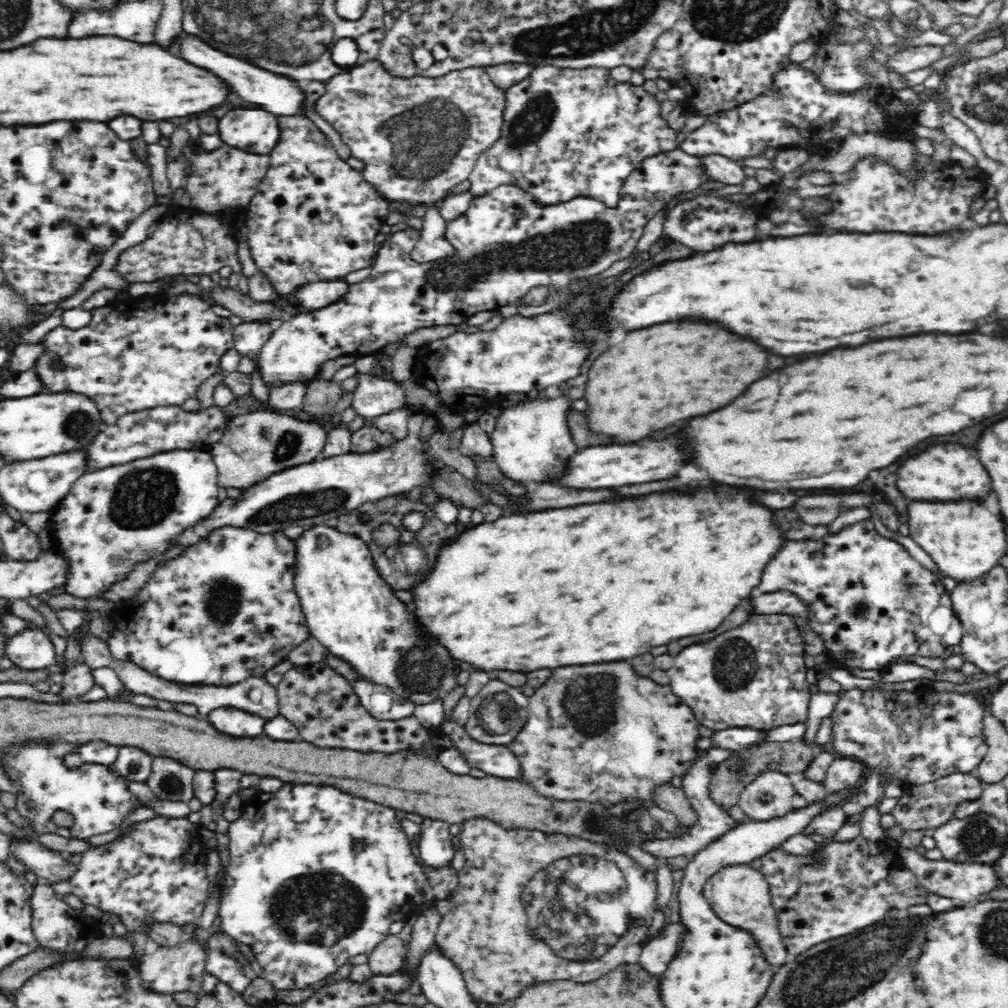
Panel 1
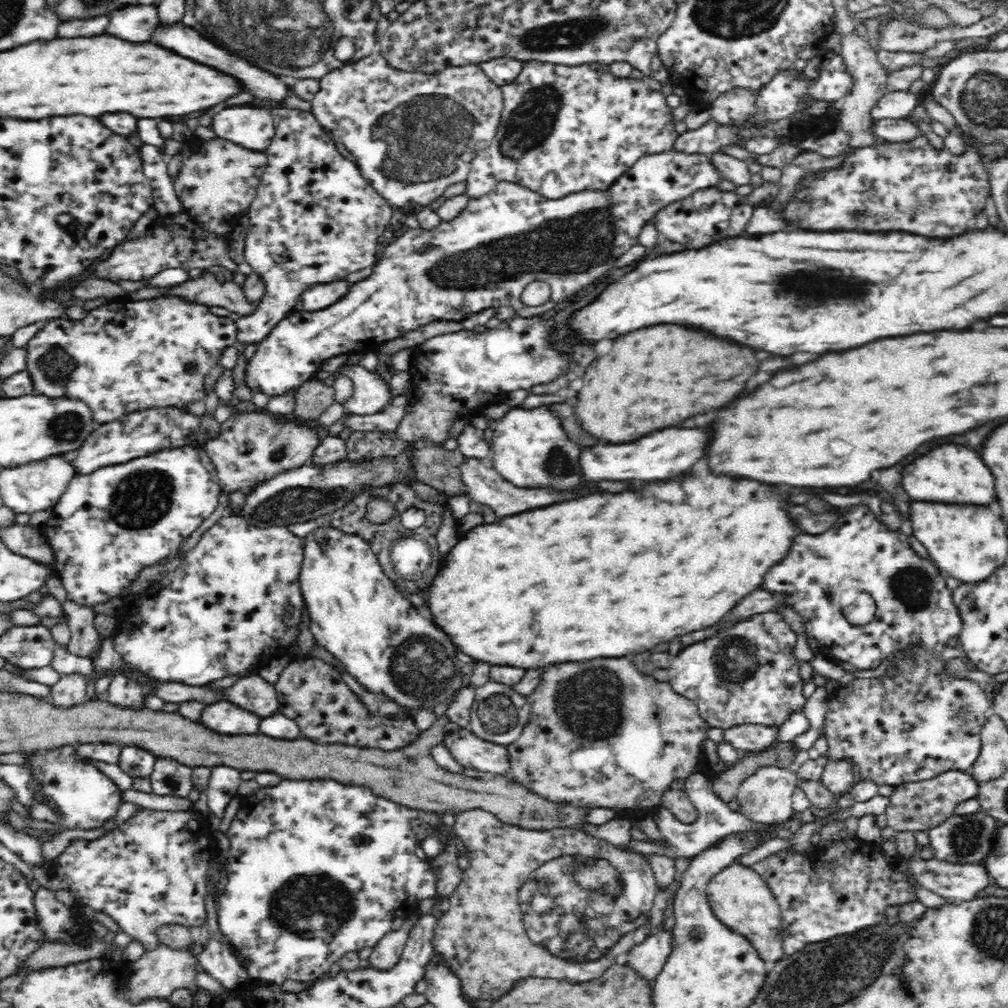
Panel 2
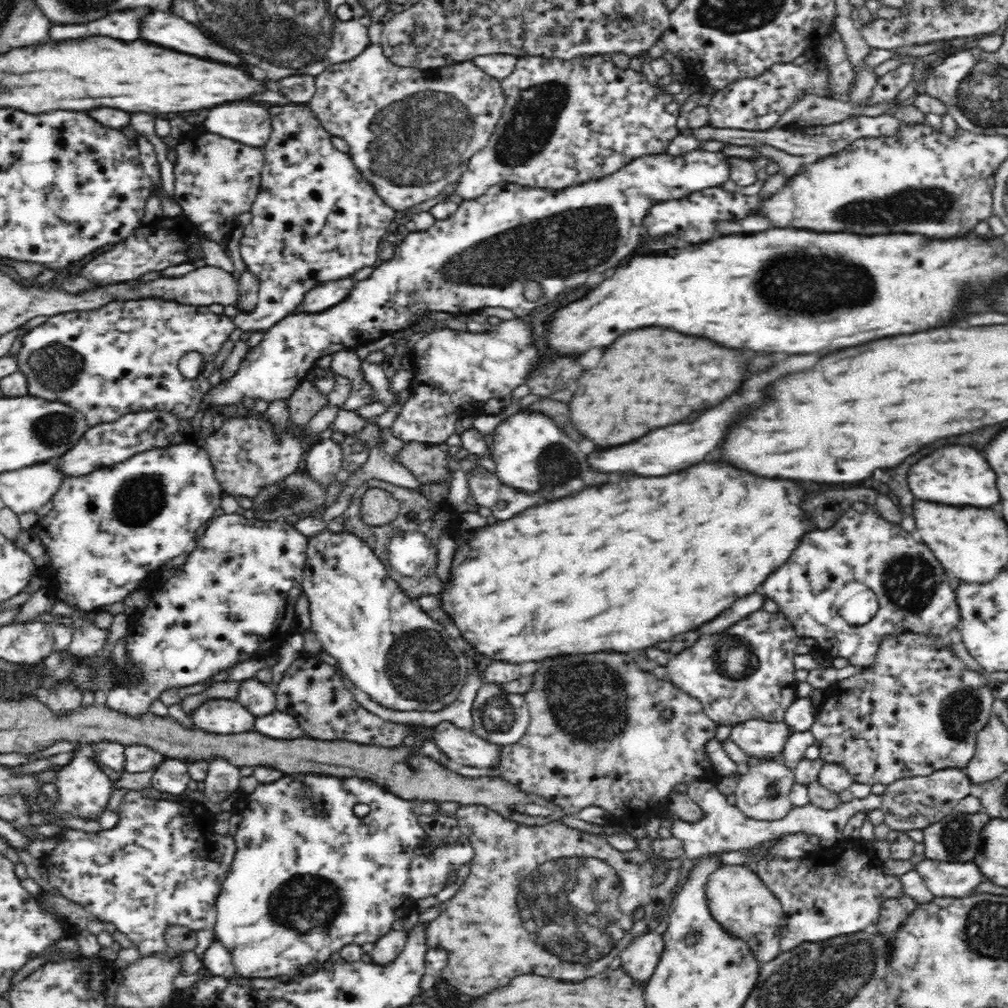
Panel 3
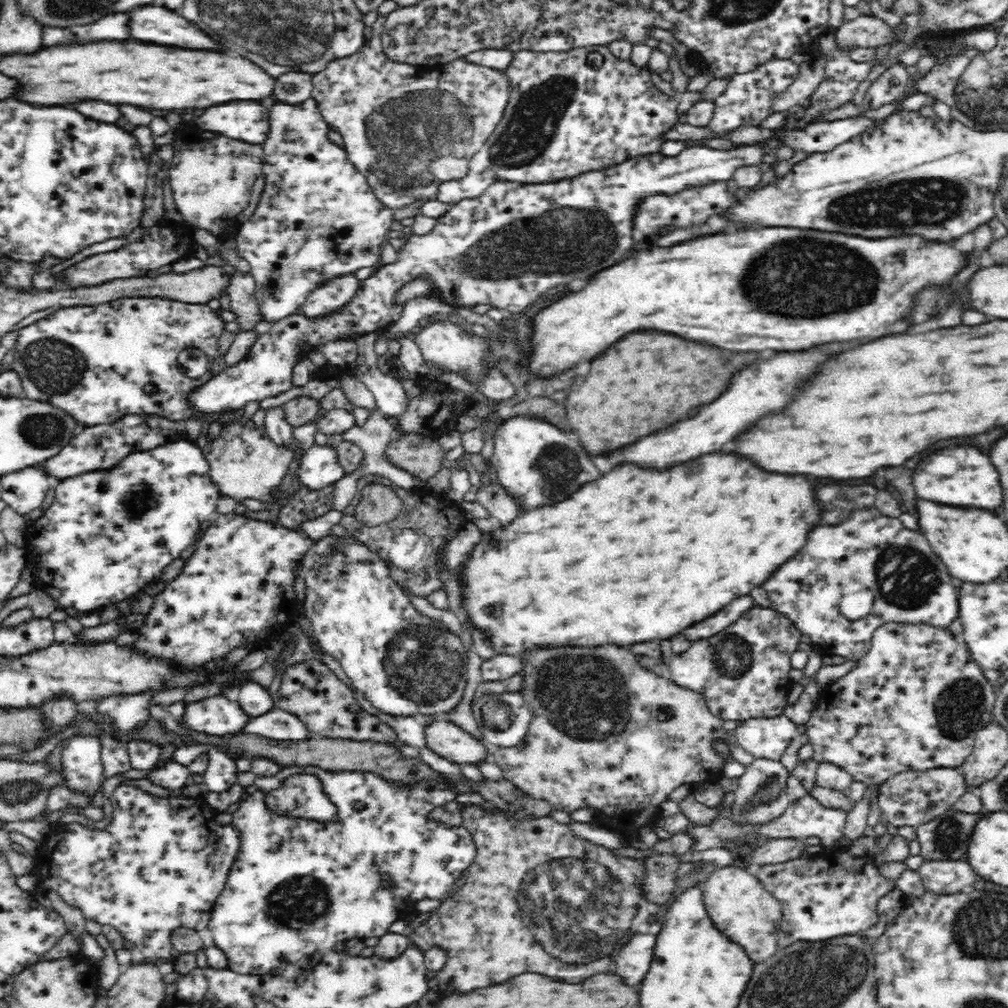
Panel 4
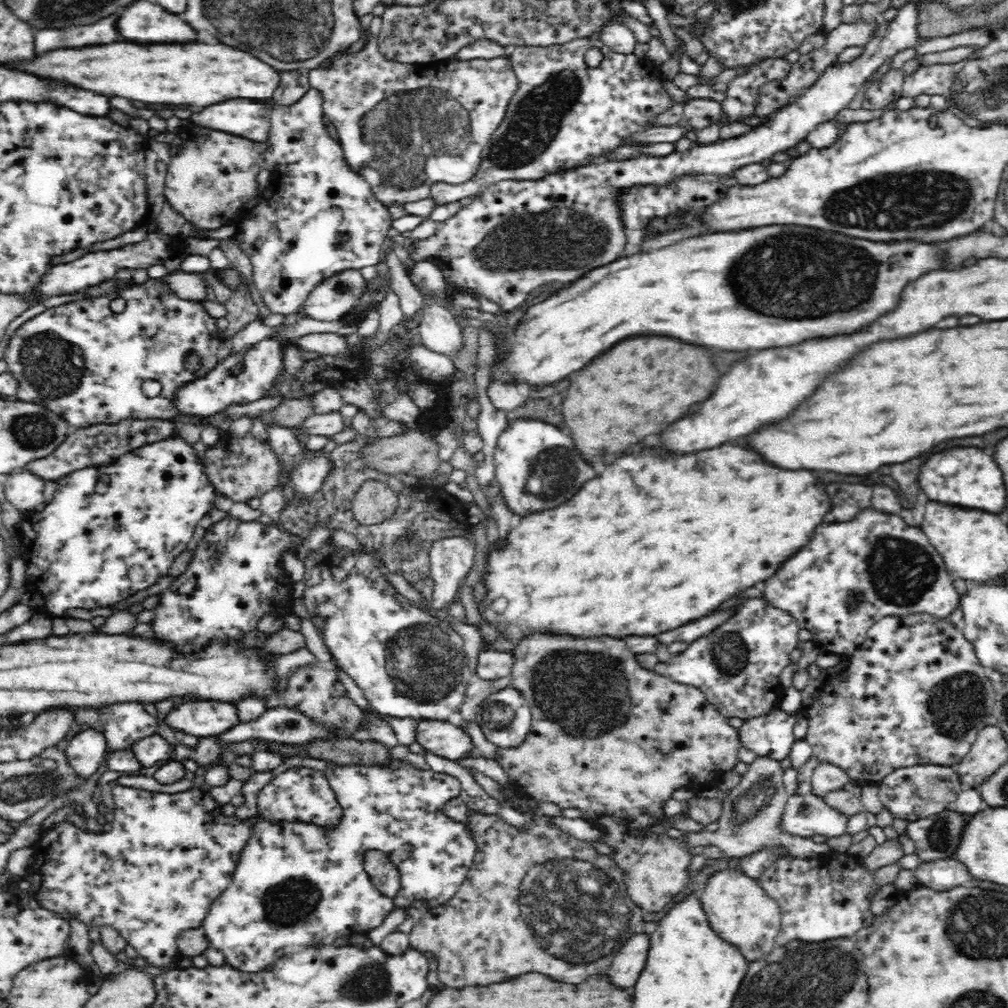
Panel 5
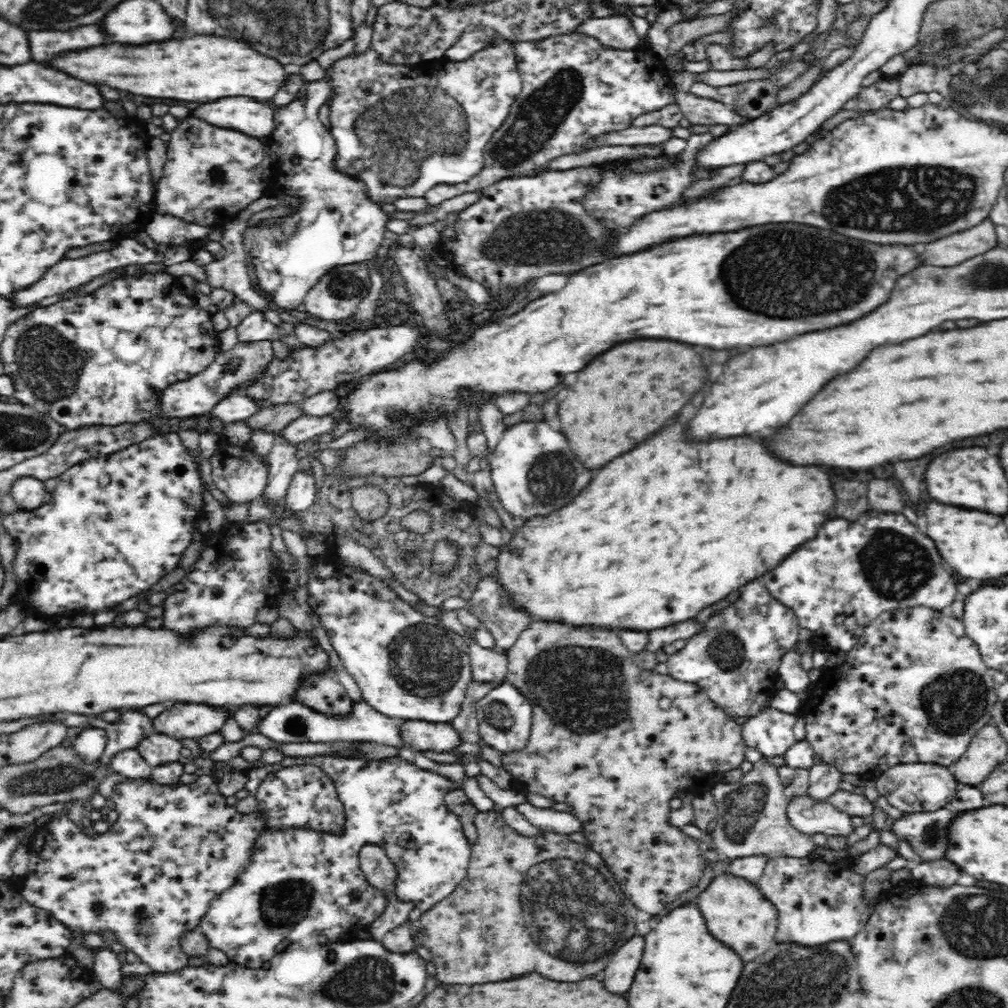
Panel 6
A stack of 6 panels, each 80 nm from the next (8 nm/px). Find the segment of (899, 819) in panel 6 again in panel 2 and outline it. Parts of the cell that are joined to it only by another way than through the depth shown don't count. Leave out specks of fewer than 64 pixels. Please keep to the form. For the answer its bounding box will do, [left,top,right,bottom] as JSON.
[927,814,996,864]

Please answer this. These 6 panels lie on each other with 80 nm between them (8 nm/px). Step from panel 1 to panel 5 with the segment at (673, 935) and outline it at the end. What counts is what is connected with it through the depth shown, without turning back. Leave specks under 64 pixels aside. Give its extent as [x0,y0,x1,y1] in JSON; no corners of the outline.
[608,932,650,990]

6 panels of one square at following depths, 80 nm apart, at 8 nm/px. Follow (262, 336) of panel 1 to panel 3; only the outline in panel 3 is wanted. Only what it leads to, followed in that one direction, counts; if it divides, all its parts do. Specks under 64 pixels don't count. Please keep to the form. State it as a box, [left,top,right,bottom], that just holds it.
[229,103,397,337]

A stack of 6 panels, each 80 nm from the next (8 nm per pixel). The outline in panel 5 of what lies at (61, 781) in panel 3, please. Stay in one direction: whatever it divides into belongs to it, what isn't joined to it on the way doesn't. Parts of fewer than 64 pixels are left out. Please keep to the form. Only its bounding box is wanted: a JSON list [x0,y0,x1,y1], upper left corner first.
[65,730,107,779]

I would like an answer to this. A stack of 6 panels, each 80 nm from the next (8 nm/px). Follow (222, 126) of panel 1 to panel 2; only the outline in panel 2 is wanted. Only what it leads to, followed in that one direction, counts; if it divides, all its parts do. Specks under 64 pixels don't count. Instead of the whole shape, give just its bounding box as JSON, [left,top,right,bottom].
[212,106,275,151]

